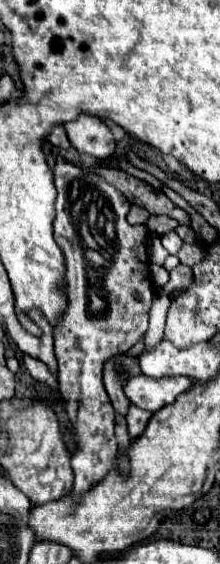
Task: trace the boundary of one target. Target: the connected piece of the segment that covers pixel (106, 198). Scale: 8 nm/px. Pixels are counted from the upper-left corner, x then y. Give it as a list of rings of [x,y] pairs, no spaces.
[[[58,158],[54,168],[54,182],[58,190],[56,198],[56,220],[54,220],[54,240],[64,254],[66,276],[62,284],[62,292],[66,294],[64,316],[60,316],[54,332],[54,346],[58,358],[58,390],[64,402],[64,410],[68,420],[72,422],[72,432],[76,440],[76,450],[72,454],[72,470],[74,470],[74,490],[76,500],[92,484],[98,484],[116,464],[118,444],[114,438],[114,408],[108,400],[108,394],[102,384],[104,360],[108,356],[116,356],[116,352],[128,352],[136,346],[146,330],[148,330],[148,310],[152,304],[154,286],[148,274],[148,228],[132,226],[126,222],[126,214],[130,210],[130,202],[126,196],[102,180],[94,172],[86,172],[62,158]]]

